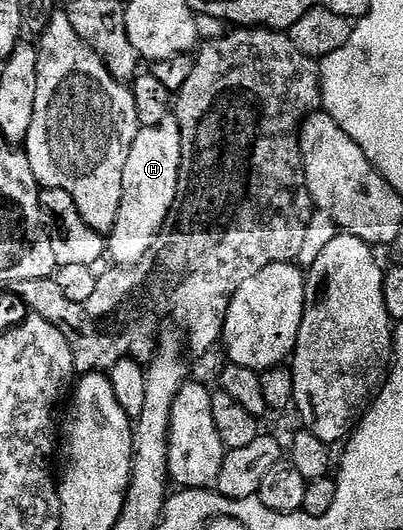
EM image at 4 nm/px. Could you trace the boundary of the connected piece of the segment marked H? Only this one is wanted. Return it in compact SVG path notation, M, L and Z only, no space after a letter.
M168 116L157 127L140 127L135 136L135 144L131 144L131 152L127 156L127 168L123 168L123 200L119 204L119 216L115 228L107 235L107 254L122 266L134 266L143 256L147 256L147 248L155 241L165 227L169 214L178 205L177 185L181 168L181 136L180 124L173 116Z

